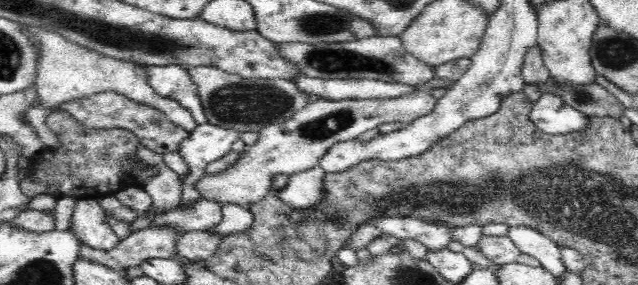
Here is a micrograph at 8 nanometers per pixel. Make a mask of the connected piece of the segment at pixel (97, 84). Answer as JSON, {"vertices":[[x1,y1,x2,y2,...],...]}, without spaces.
{"vertices":[[20,23,20,25,26,27,27,32,37,42,37,46,41,48,41,58,37,65,35,81,37,98,40,104,25,113,23,122,30,123,36,129,47,149,58,148,58,144,52,144,52,129,46,125,47,117,54,112,61,111,61,105,64,102,89,98,99,94,99,92,118,92,118,94,122,94,140,105,150,106,164,113,172,123,185,128,188,132,192,132,199,125,188,108,183,108,174,100,159,96,150,87,148,75,146,75,146,66,130,61,110,59,110,56,104,56,93,49,70,43,68,38,50,32,45,28,38,28,32,24,28,26]]}

